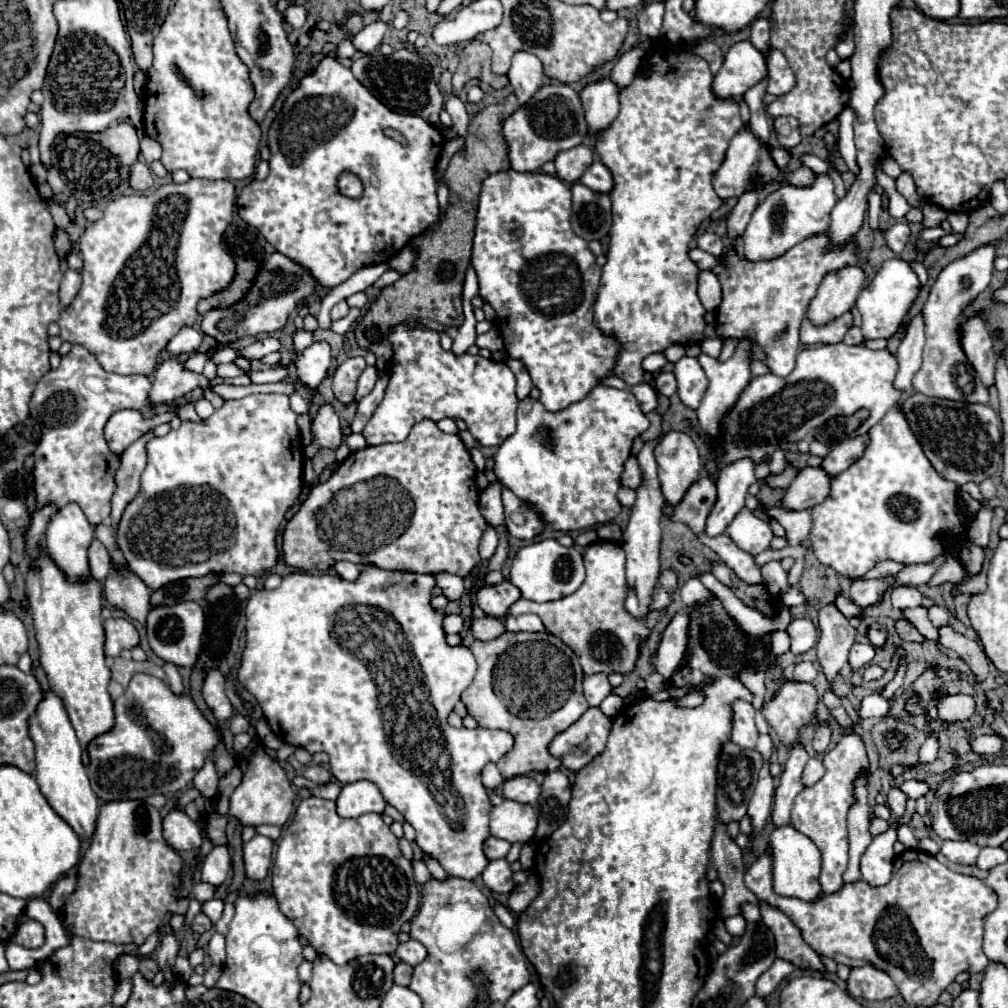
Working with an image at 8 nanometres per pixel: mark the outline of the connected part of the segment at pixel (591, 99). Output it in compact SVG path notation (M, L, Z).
M611 77L597 79L583 87L581 101L589 123L591 145L595 145L595 133L605 129L619 113L619 87Z

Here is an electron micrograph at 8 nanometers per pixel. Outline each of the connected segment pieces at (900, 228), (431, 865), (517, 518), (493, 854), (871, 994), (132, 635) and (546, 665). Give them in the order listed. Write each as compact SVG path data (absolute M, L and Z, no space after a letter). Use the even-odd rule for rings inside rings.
M904 223L893 225L893 227L885 233L887 244L895 254L898 255L903 251L909 241L910 233L909 226Z
M425 855L423 857L423 861L425 861L425 865L427 865L427 869L429 869L429 873L435 877L435 879L445 879L447 877L447 873L445 873L445 869L433 859L433 857L429 857L429 855Z
M503 487L503 507L505 507L505 525L513 537L531 539L541 533L543 521L507 487Z
M489 837L485 841L485 855L489 859L501 859L507 855L511 843L509 841L503 841L503 839L497 839L497 837Z
M863 965L851 969L847 979L847 989L853 997L861 997L867 1001L881 1001L897 995L897 987L891 977L873 965Z
M105 619L105 655L117 657L125 649L139 645L139 633L127 619Z
M505 631L493 641L475 641L471 645L471 653L477 659L477 675L473 683L467 687L467 691L461 695L467 713L475 717L475 721L481 727L505 729L515 737L515 747L497 763L501 775L505 779L511 779L535 771L547 773L559 769L561 761L559 757L549 753L549 745L561 731L573 725L589 707L581 689L585 675L581 671L575 653L567 645L563 645L563 641L559 641L555 635L547 631L539 633ZM519 669L523 669L521 693L519 693L519 677L517 675L511 677L511 671ZM497 671L505 671L507 677L499 679ZM511 707L523 709L523 713L511 713L509 711Z

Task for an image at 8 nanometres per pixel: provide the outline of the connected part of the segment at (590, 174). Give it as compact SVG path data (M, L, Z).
M599 159L593 161L593 165L583 173L583 177L579 181L597 193L609 193L613 187L611 171Z

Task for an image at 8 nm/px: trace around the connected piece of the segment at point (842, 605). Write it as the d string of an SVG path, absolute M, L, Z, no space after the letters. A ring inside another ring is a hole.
M837 597L837 609L845 615L845 617L857 617L861 613L861 609L857 605L851 605L851 601L847 601L845 597Z

